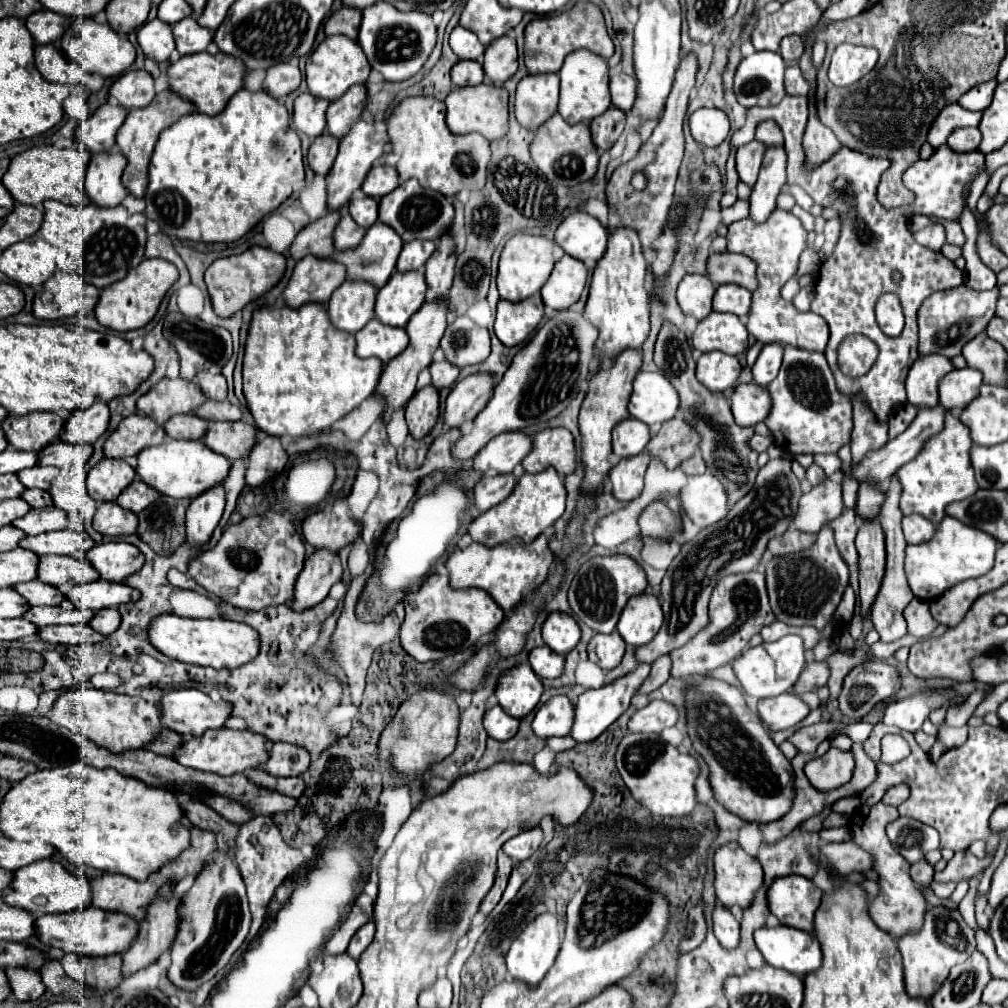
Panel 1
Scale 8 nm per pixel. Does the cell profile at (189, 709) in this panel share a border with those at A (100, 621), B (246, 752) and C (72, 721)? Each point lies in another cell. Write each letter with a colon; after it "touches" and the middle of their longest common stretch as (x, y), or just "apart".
A: apart
B: touches (203, 733)
C: touches (161, 716)

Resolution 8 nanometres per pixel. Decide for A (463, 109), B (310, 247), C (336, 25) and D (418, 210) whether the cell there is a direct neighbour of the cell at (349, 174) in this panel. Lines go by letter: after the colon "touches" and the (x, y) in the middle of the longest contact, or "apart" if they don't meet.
A: apart
B: touches (335, 209)
C: apart
D: apart

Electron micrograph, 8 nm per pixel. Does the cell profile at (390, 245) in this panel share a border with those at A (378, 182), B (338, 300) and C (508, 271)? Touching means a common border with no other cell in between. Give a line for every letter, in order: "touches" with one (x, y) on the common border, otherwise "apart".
A: apart
B: touches (364, 281)
C: apart

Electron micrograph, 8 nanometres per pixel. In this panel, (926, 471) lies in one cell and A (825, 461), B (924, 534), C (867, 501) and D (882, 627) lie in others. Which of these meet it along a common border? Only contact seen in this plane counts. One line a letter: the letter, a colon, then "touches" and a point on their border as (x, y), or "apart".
A: apart
B: touches (922, 516)
C: apart
D: touches (901, 494)

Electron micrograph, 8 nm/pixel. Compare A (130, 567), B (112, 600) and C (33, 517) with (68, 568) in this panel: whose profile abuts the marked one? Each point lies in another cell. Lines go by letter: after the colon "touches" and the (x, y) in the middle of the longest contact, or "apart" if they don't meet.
A: touches (93, 565)
B: touches (87, 582)
C: apart

